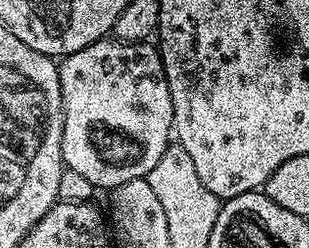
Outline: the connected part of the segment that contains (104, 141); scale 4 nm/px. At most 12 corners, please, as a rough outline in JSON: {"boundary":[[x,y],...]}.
{"boundary":[[106,38],[60,61],[65,167],[94,189],[169,149],[160,51]]}

